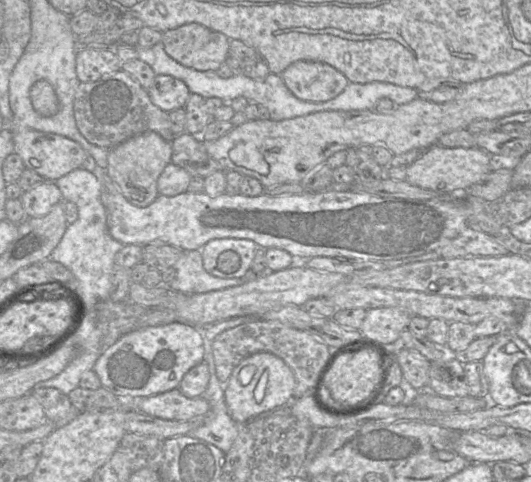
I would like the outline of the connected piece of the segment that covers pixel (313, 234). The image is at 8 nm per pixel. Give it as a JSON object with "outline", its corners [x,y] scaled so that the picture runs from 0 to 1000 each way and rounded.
{"outline":[[[185,342],[175,353],[173,361],[188,378],[190,390],[202,388],[205,402],[205,432],[202,432],[202,469],[205,485],[213,496],[232,508],[264,508],[277,506],[316,506],[330,510],[345,521],[379,519],[380,512],[401,496],[412,494],[454,494],[478,500],[490,515],[525,515],[544,523],[556,537],[563,539],[565,548],[573,541],[599,531],[648,535],[655,539],[680,539],[680,541],[723,541],[738,537],[757,537],[774,531],[789,531],[800,525],[821,521],[829,510],[840,506],[844,500],[857,494],[879,469],[879,427],[859,417],[840,413],[810,413],[810,415],[785,415],[785,413],[761,413],[761,411],[729,411],[716,409],[693,400],[661,394],[655,390],[629,390],[621,388],[605,398],[573,398],[567,402],[539,402],[525,407],[508,407],[493,400],[486,407],[463,407],[454,400],[429,402],[418,400],[405,409],[397,409],[384,398],[360,400],[348,398],[330,407],[299,405],[290,419],[277,429],[258,429],[243,421],[230,405],[222,388],[209,373],[202,361],[200,349],[190,349]]]}

